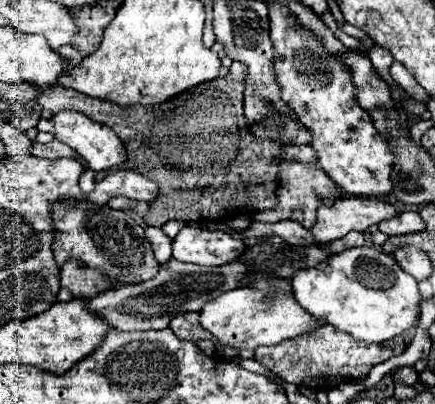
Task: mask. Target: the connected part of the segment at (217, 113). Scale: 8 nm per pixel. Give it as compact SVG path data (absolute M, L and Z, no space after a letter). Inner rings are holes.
M232 62L228 76L198 84L164 104L134 104L124 108L108 100L94 100L64 86L42 88L38 103L54 114L60 110L78 110L88 118L110 126L118 134L128 152L124 166L148 176L160 190L160 196L150 202L150 214L144 218L148 226L162 228L168 220L222 222L232 220L238 212L252 216L258 210L270 210L276 206L276 194L280 190L278 172L282 162L320 166L316 160L316 150L310 144L258 144L252 138L244 116L244 80L246 66ZM96 102L102 102L102 106Z

